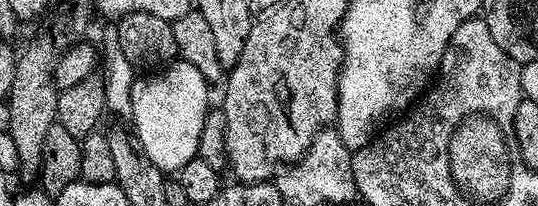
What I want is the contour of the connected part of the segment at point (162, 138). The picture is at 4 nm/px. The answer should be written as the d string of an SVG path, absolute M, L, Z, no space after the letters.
M180 58L146 76L146 80L137 78L131 86L131 131L161 172L176 174L187 162L198 159L199 134L203 134L205 115L211 107L211 84L191 62Z

